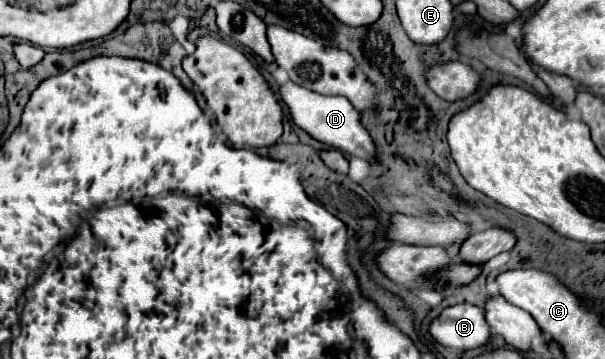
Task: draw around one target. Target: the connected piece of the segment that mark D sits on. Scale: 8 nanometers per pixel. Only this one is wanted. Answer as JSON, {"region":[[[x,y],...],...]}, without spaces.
{"region":[[[287,81],[279,87],[279,97],[287,105],[293,123],[297,127],[301,127],[303,131],[307,131],[313,139],[317,139],[329,147],[341,149],[347,155],[361,157],[365,161],[373,161],[375,145],[373,145],[369,133],[359,123],[359,111],[347,101],[347,97],[321,95],[321,93],[315,93],[311,89],[301,87],[301,85],[295,85],[293,81]]]}

